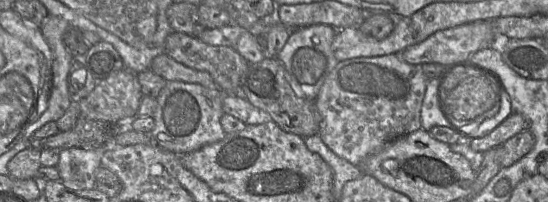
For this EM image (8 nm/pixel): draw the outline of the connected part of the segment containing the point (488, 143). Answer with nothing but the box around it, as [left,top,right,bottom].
[467,112,529,153]

